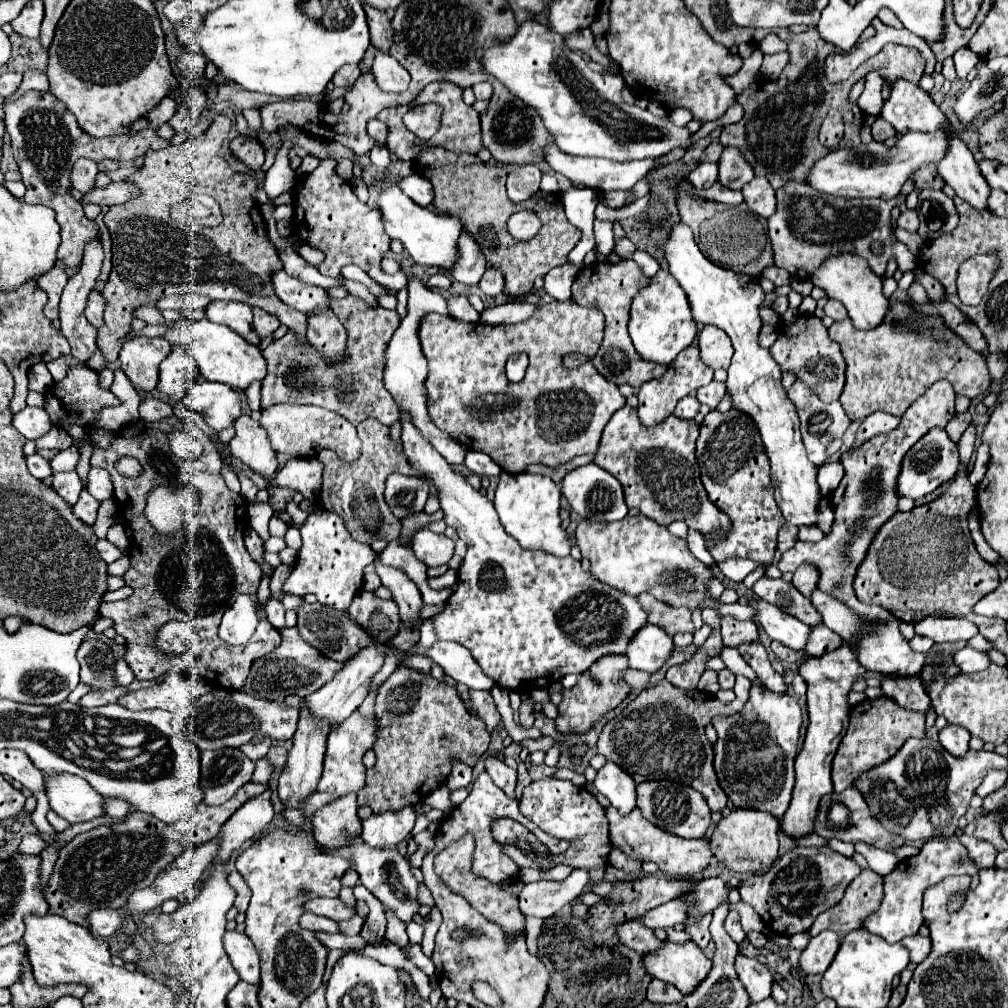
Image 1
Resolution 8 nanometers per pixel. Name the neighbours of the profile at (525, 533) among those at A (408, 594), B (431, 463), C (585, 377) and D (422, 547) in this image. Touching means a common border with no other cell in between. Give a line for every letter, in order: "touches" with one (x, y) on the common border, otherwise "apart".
A: apart
B: touches (518, 541)
C: touches (515, 473)
D: apart

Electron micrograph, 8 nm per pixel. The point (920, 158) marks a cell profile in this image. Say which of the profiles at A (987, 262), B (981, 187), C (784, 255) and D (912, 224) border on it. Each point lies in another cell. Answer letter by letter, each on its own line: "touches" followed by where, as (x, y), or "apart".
A: apart
B: touches (947, 151)
C: touches (848, 198)
D: apart

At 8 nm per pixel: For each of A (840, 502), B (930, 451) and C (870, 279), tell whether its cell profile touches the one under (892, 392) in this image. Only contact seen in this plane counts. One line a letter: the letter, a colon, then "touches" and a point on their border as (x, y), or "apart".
A: touches (926, 389)
B: apart
C: touches (871, 327)

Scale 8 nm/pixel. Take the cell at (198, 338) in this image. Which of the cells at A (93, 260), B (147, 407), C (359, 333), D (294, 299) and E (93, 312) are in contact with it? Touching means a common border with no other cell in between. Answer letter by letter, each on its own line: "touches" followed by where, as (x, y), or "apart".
A: apart
B: apart
C: touches (266, 366)
D: apart
E: apart

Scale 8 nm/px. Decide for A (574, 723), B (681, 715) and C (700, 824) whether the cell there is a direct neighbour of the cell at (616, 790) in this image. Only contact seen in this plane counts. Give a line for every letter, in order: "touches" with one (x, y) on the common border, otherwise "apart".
A: apart
B: touches (623, 770)
C: touches (637, 795)

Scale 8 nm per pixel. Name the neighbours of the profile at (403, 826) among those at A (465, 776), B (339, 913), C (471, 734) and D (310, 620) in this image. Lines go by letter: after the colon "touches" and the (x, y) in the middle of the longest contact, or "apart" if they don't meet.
A: apart
B: apart
C: touches (392, 810)
D: apart

